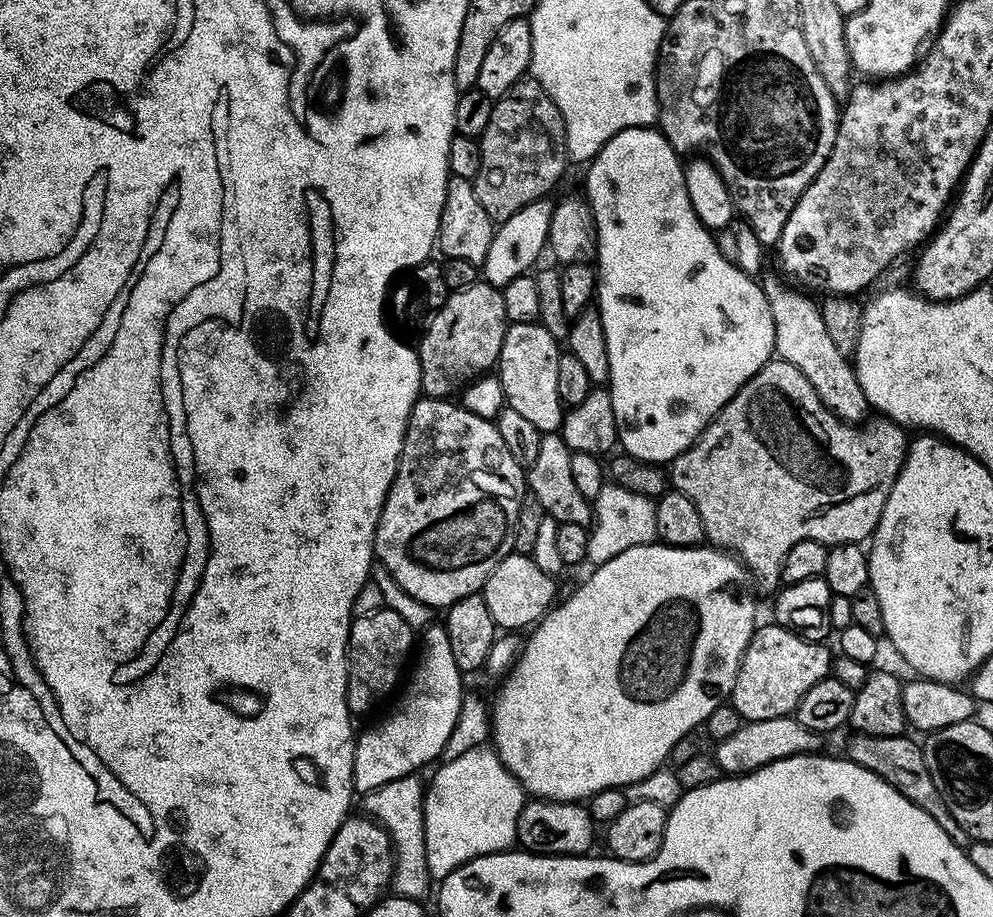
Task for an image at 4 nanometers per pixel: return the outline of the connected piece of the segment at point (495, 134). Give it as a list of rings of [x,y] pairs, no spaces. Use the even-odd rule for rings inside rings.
[[[535,78],[514,82],[506,94],[495,100],[490,122],[486,122],[486,130],[482,130],[478,139],[482,166],[472,185],[478,202],[482,202],[482,210],[494,222],[514,218],[522,206],[545,199],[547,192],[563,178],[564,167],[570,164],[562,114]]]

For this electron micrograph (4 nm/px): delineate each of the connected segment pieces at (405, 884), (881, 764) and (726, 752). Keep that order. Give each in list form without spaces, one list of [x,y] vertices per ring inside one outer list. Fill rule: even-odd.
[[[413,774],[403,776],[386,786],[378,786],[363,797],[363,810],[372,820],[388,832],[393,842],[396,864],[393,868],[392,888],[400,896],[411,900],[423,901],[431,893],[432,879],[426,866],[424,838],[424,793],[425,785],[421,777]]]
[[[853,731],[851,735],[852,737],[848,740],[847,759],[870,770],[875,776],[882,778],[890,786],[894,786],[894,790],[898,790],[898,794],[902,794],[907,800],[914,802],[914,806],[926,810],[926,814],[930,814],[930,818],[934,818],[934,822],[938,822],[938,826],[942,826],[942,830],[946,830],[946,834],[954,843],[961,846],[969,843],[970,838],[966,834],[966,830],[962,830],[962,826],[958,826],[958,822],[954,822],[950,810],[946,810],[946,802],[942,802],[942,794],[938,794],[938,786],[934,786],[934,778],[930,778],[930,770],[926,770],[924,749],[919,743],[915,744],[908,734],[875,736]]]
[[[795,715],[766,718],[765,720],[749,720],[740,729],[730,734],[730,738],[719,741],[715,745],[714,759],[723,773],[747,774],[757,772],[775,760],[785,760],[791,756],[803,756],[817,751],[821,737],[815,732],[806,730]]]

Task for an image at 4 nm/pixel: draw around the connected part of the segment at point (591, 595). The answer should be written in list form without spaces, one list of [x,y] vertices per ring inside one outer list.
[[[659,542],[643,544],[622,550],[618,558],[610,558],[610,562],[595,565],[591,571],[588,581],[569,600],[561,599],[527,633],[528,641],[523,641],[516,663],[511,672],[503,677],[504,685],[501,686],[496,701],[491,701],[490,704],[490,736],[493,741],[496,739],[494,747],[500,760],[522,785],[525,793],[545,800],[584,802],[596,792],[607,788],[623,789],[625,785],[637,783],[659,769],[665,763],[663,760],[671,754],[672,747],[687,732],[692,732],[699,724],[701,727],[707,722],[710,714],[714,714],[714,710],[718,710],[718,706],[731,697],[744,651],[758,627],[756,600],[752,597],[754,584],[747,568],[735,556],[715,546],[670,548]]]

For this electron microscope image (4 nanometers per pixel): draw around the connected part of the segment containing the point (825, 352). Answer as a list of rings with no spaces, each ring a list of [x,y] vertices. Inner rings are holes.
[[[776,276],[770,277],[766,282],[763,281],[762,287],[768,299],[770,314],[774,318],[775,355],[798,366],[798,370],[806,374],[810,386],[814,386],[824,405],[839,420],[863,421],[869,415],[867,412],[870,412],[868,399],[866,394],[862,394],[862,386],[858,382],[855,367],[850,363],[849,357],[842,355],[838,351],[838,346],[834,346],[834,341],[830,339],[826,322],[822,322],[820,304],[812,301],[807,291],[799,287],[791,288]]]

